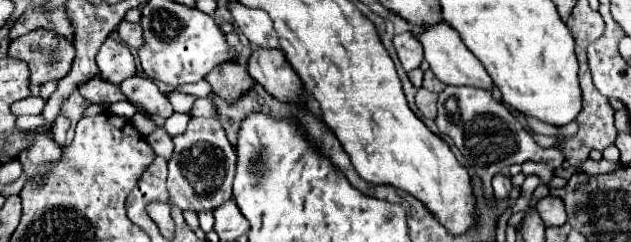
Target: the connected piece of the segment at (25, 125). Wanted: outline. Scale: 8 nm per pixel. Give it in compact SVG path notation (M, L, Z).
M36 115L36 117L18 117L18 121L16 121L16 125L20 127L20 129L38 129L38 127L44 127L44 123L46 123L46 119L42 117L42 115Z

